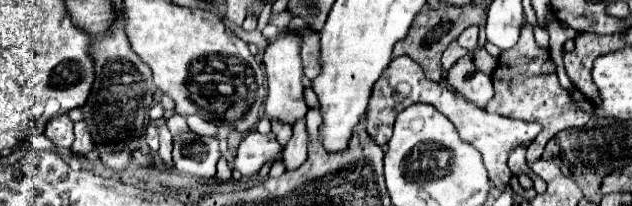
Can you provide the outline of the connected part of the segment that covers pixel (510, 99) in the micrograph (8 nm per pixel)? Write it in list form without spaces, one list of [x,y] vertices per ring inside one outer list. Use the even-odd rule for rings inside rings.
[[[532,24],[522,26],[518,44],[514,48],[502,52],[498,64],[500,66],[492,74],[496,94],[486,104],[486,110],[500,114],[500,116],[506,116],[506,118],[536,122],[542,126],[542,132],[528,146],[528,154],[526,154],[528,166],[532,166],[536,160],[540,160],[546,142],[554,134],[558,134],[560,130],[566,130],[566,128],[580,128],[590,120],[588,112],[574,112],[572,110],[570,92],[558,84],[556,64],[550,60],[548,50],[536,46],[536,42],[534,42],[534,26]]]

